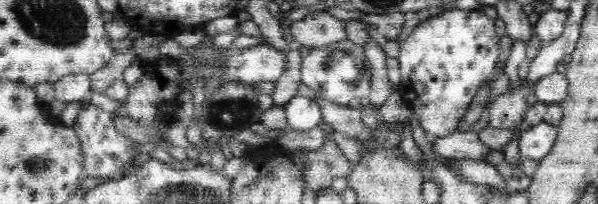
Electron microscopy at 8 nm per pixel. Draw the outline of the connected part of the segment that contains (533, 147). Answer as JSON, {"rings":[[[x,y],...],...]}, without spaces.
{"rings":[[[542,120],[521,132],[519,136],[520,157],[539,160],[546,157],[554,147],[558,127]]]}

